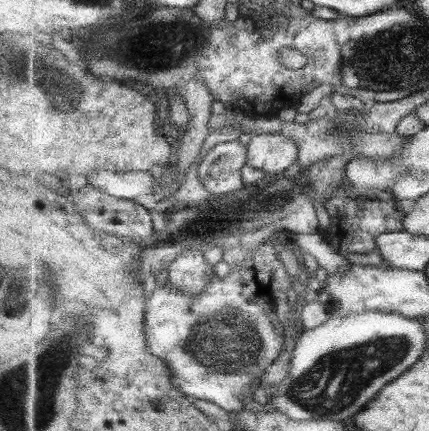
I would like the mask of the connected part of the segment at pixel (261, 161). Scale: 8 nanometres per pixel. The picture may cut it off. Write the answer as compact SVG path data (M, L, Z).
M253 134L248 142L248 163L266 174L283 174L300 157L300 144L286 134Z

